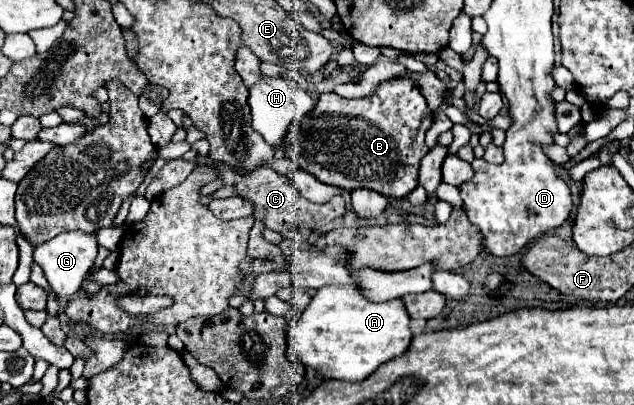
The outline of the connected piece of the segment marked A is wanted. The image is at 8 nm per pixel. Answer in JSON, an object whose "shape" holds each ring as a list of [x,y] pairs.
{"shape":[[[319,288],[305,312],[301,312],[293,324],[289,322],[287,354],[293,362],[317,370],[323,378],[331,380],[365,380],[385,360],[403,354],[411,344],[409,316],[399,298],[387,302],[369,302],[359,296],[359,288]]]}

